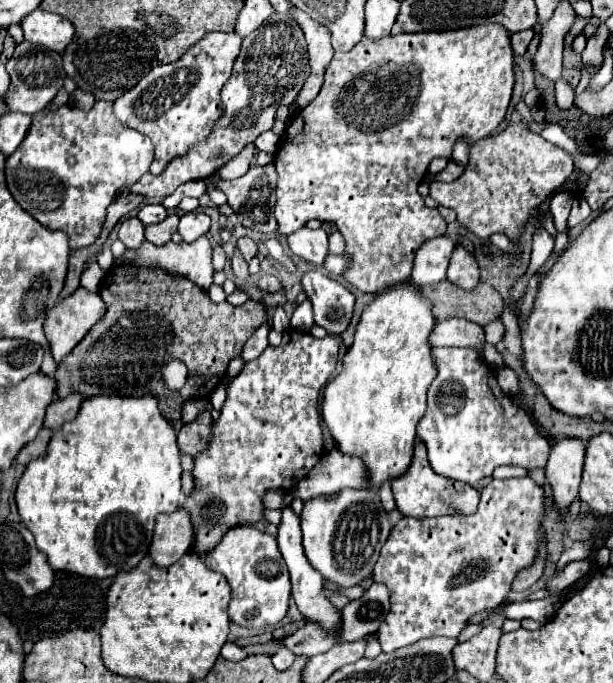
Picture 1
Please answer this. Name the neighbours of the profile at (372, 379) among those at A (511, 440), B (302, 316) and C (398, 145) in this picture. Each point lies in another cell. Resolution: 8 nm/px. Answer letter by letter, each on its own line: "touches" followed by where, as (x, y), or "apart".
A: touches (427, 391)
B: apart
C: touches (391, 284)

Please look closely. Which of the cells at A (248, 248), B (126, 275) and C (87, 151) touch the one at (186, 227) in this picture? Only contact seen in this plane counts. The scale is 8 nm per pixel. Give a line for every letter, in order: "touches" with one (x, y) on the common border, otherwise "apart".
A: apart
B: apart
C: apart

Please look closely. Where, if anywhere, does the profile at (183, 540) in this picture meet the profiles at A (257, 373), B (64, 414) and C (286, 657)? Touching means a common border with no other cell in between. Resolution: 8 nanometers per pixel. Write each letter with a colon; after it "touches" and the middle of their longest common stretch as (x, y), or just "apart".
A: touches (192, 522)
B: apart
C: apart

